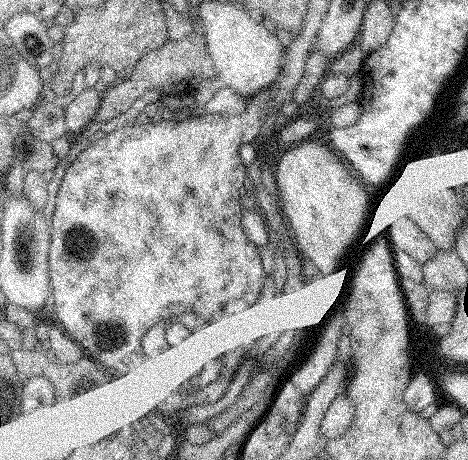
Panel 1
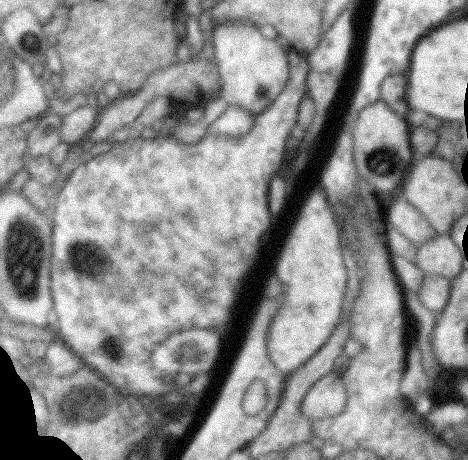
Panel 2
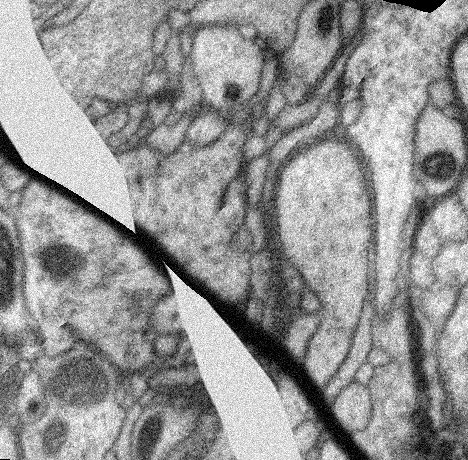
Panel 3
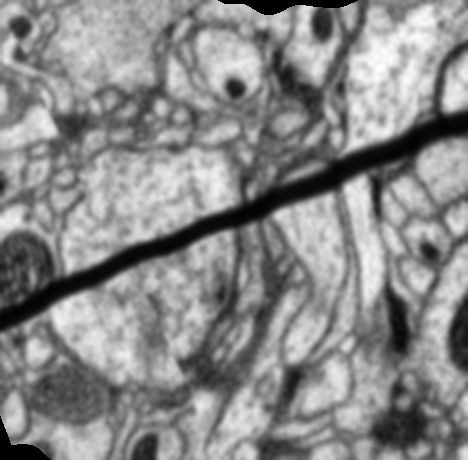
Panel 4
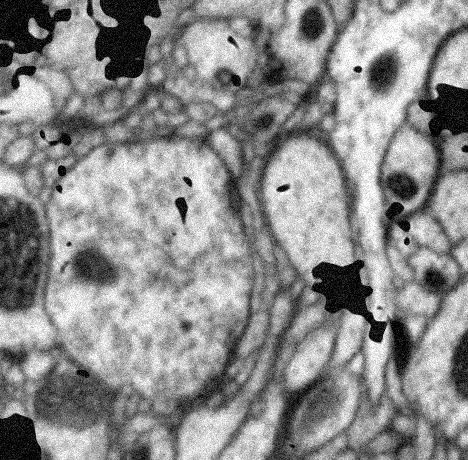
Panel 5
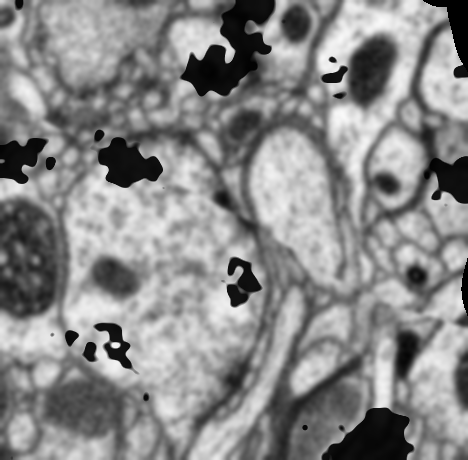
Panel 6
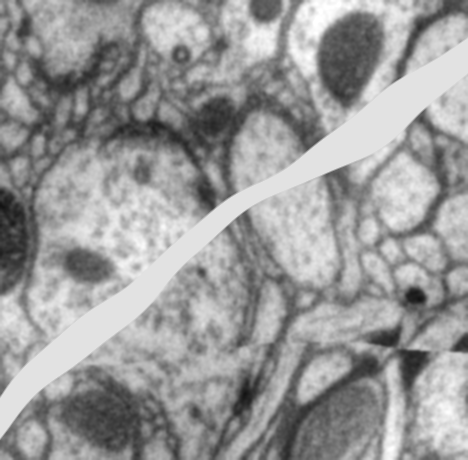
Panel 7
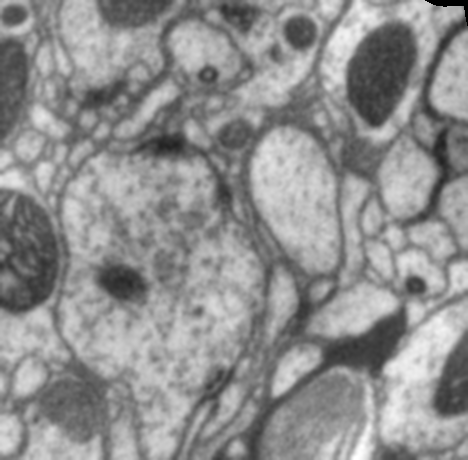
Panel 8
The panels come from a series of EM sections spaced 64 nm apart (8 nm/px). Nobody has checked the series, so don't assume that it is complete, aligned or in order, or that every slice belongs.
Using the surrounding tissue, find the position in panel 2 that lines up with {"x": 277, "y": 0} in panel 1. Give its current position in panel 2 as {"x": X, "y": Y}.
{"x": 290, "y": 11}

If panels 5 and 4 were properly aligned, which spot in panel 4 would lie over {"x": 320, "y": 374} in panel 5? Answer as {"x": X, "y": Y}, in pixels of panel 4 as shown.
{"x": 311, "y": 351}

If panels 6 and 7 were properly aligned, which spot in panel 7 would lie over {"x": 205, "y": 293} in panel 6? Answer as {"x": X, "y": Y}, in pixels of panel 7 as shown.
{"x": 184, "y": 296}

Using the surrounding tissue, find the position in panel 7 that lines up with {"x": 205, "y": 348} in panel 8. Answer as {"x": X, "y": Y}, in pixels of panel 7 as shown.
{"x": 231, "y": 360}

